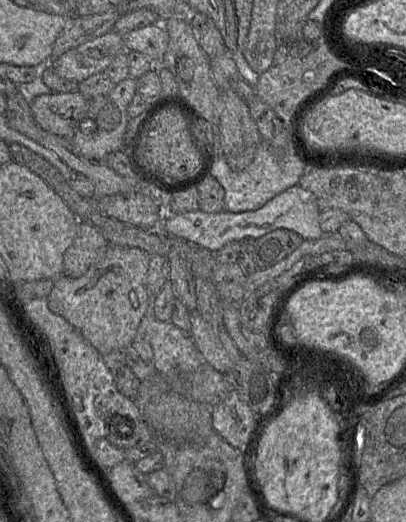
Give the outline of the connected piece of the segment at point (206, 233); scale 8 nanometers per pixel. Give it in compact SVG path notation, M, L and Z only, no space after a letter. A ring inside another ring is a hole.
M297 184L279 193L261 208L252 211L234 213L223 210L217 213L206 213L197 209L175 214L164 210L161 231L177 239L197 244L211 252L217 252L230 241L258 239L279 228L294 231L303 240L319 239L324 234L319 225L319 215L320 209L314 198Z

